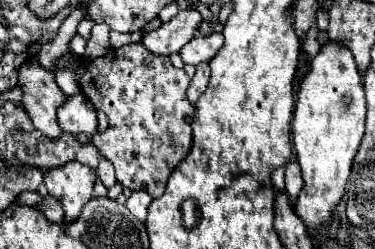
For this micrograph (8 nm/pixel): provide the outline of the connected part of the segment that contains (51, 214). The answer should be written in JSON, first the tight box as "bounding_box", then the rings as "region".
{"bounding_box":[37,195,63,225],"region":[[[47,195],[37,209],[39,209],[51,223],[57,223],[57,225],[63,223],[63,205],[59,205],[59,201],[55,201],[55,197]]]}

